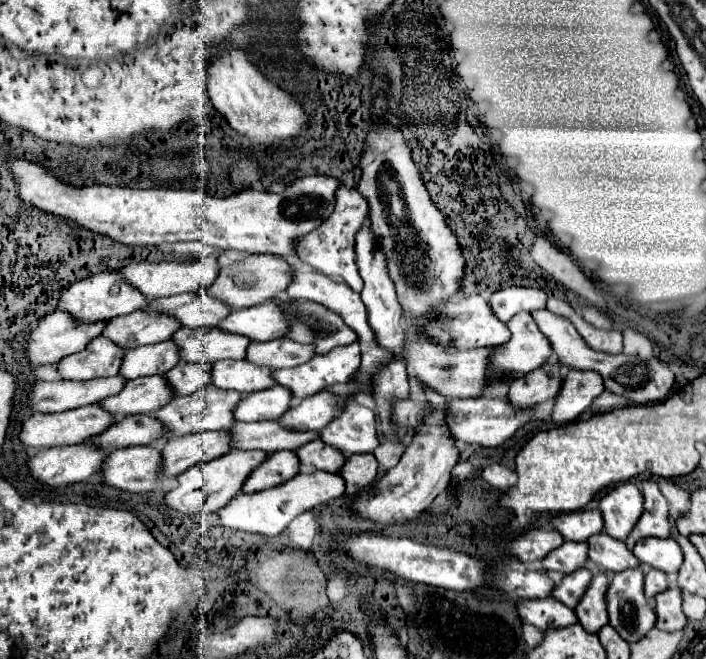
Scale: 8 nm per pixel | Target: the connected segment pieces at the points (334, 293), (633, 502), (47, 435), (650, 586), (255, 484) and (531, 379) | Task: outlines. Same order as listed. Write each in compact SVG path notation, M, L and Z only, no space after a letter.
M293 274L293 284L287 294L297 300L313 300L331 312L339 314L343 322L361 336L361 342L373 342L373 330L367 324L367 310L359 294L353 292L345 282L335 282L325 278L325 274Z
M623 482L603 496L599 510L605 522L605 532L617 540L627 540L643 512L643 492L635 484Z
M89 404L89 406L81 406L81 408L75 408L75 410L57 412L57 414L35 412L31 418L27 418L23 422L21 442L27 448L51 448L51 446L79 444L79 442L85 442L85 440L105 432L105 428L109 428L113 424L115 424L115 416L111 412L107 412L105 408L101 408L99 404Z
M655 568L645 570L645 596L647 596L647 598L653 598L653 596L657 596L657 594L663 592L663 590L667 590L665 572L655 570Z
M281 450L275 454L269 454L269 460L261 464L261 468L253 470L247 484L243 486L243 492L261 492L273 486L279 486L287 482L289 478L299 474L299 456L289 450Z
M545 364L543 368L537 368L521 378L515 378L509 384L509 400L513 400L513 404L517 406L529 406L555 398L563 382L559 370L559 364Z

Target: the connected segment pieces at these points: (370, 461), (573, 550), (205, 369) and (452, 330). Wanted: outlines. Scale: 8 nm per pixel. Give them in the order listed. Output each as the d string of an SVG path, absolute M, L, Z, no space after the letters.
M373 454L349 456L341 470L341 476L345 478L347 494L355 494L369 488L377 480L377 472L379 472L379 462Z
M565 542L561 548L553 550L553 554L543 560L543 566L547 570L561 570L565 574L571 574L577 568L583 568L583 564L587 562L587 552L587 542Z
M179 362L165 376L177 396L193 394L201 390L203 386L211 384L211 364L209 362Z
M469 296L469 298L461 298L457 302L441 304L437 308L437 312L441 316L441 322L429 324L429 334L435 336L441 344L449 344L457 350L471 350L471 348L479 348L479 346L497 346L497 344L501 346L511 336L507 324L497 320L489 300L485 300L483 296Z

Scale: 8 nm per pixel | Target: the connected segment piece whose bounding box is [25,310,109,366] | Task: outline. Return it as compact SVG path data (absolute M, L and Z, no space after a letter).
M55 310L49 316L45 316L41 322L37 322L37 326L31 328L29 336L25 336L27 340L27 358L33 366L41 366L41 364L57 364L61 362L65 356L73 354L73 352L81 352L85 350L85 346L89 346L89 342L97 336L101 336L101 332L105 330L109 322L107 320L99 320L99 322L81 322L81 320L73 320L73 316L65 310Z

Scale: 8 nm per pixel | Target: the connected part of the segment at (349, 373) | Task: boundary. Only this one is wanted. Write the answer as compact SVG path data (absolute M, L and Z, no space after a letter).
M353 342L349 346L341 346L341 348L333 348L327 354L317 354L313 360L309 360L307 364L301 364L297 368L287 368L287 370L277 370L275 372L275 380L277 384L289 388L293 392L293 398L301 400L307 396L313 396L315 392L321 392L323 386L333 386L333 384L347 384L353 380L353 376L357 374L357 368L361 366L361 348L359 342Z

